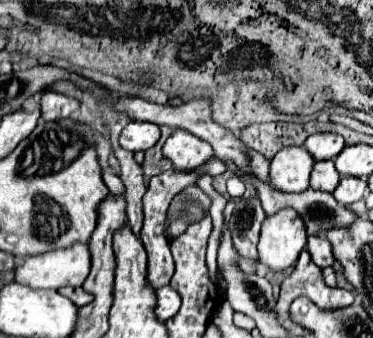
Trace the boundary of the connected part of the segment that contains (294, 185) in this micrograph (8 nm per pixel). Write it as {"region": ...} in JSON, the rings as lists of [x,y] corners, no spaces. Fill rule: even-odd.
{"region":[[[285,147],[271,159],[271,187],[283,193],[301,193],[309,187],[313,157],[305,147]]]}

